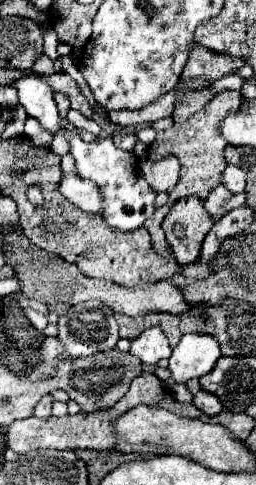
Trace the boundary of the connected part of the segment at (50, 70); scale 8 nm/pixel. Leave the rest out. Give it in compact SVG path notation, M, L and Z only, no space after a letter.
M41 56L37 58L37 64L33 66L33 72L39 72L39 74L55 74L55 66L53 66L53 60L49 56Z

